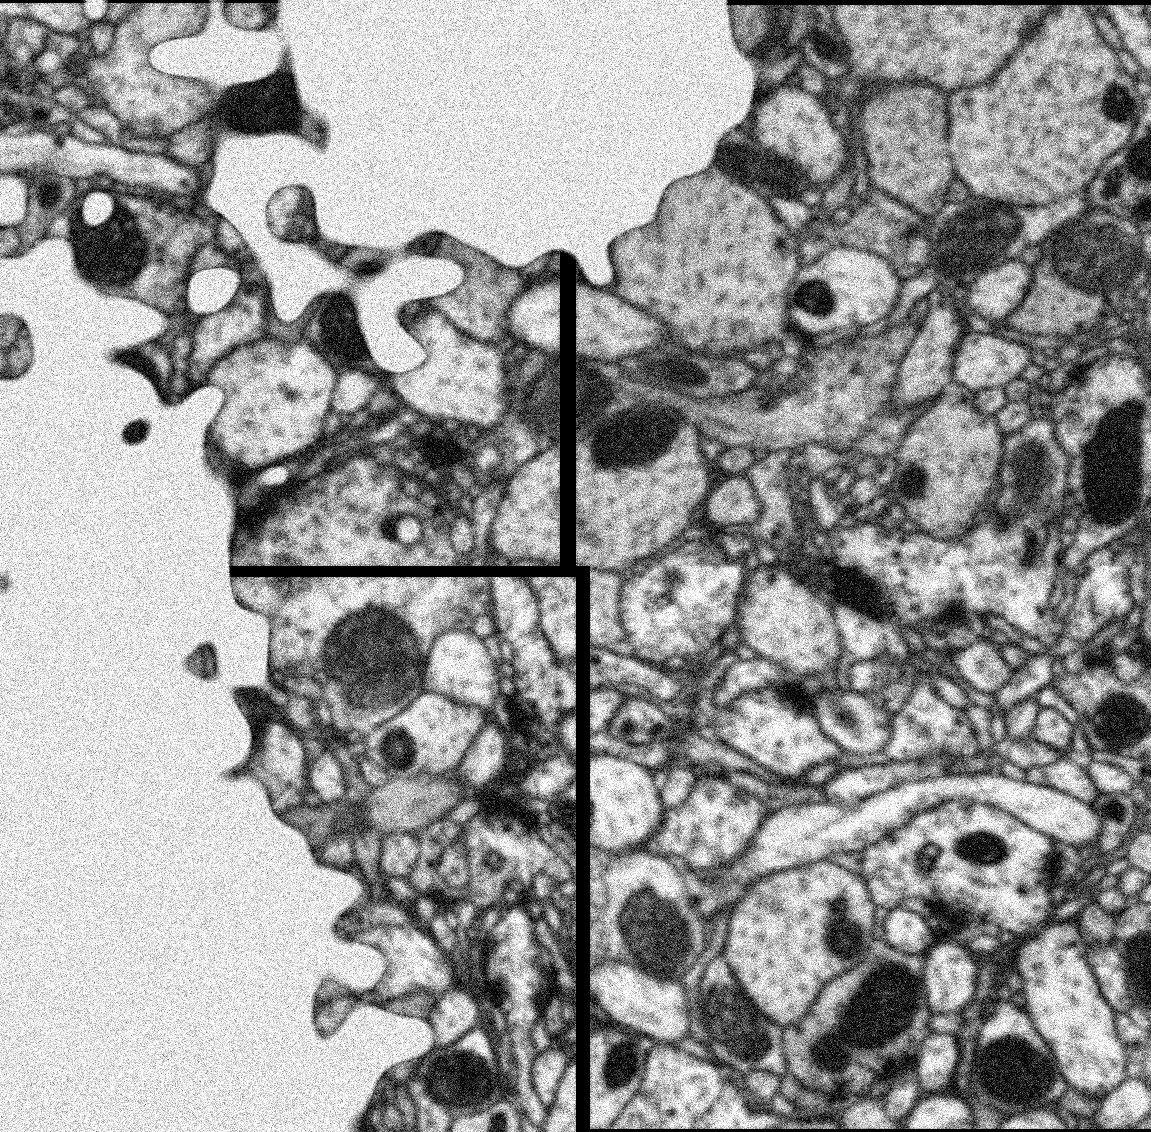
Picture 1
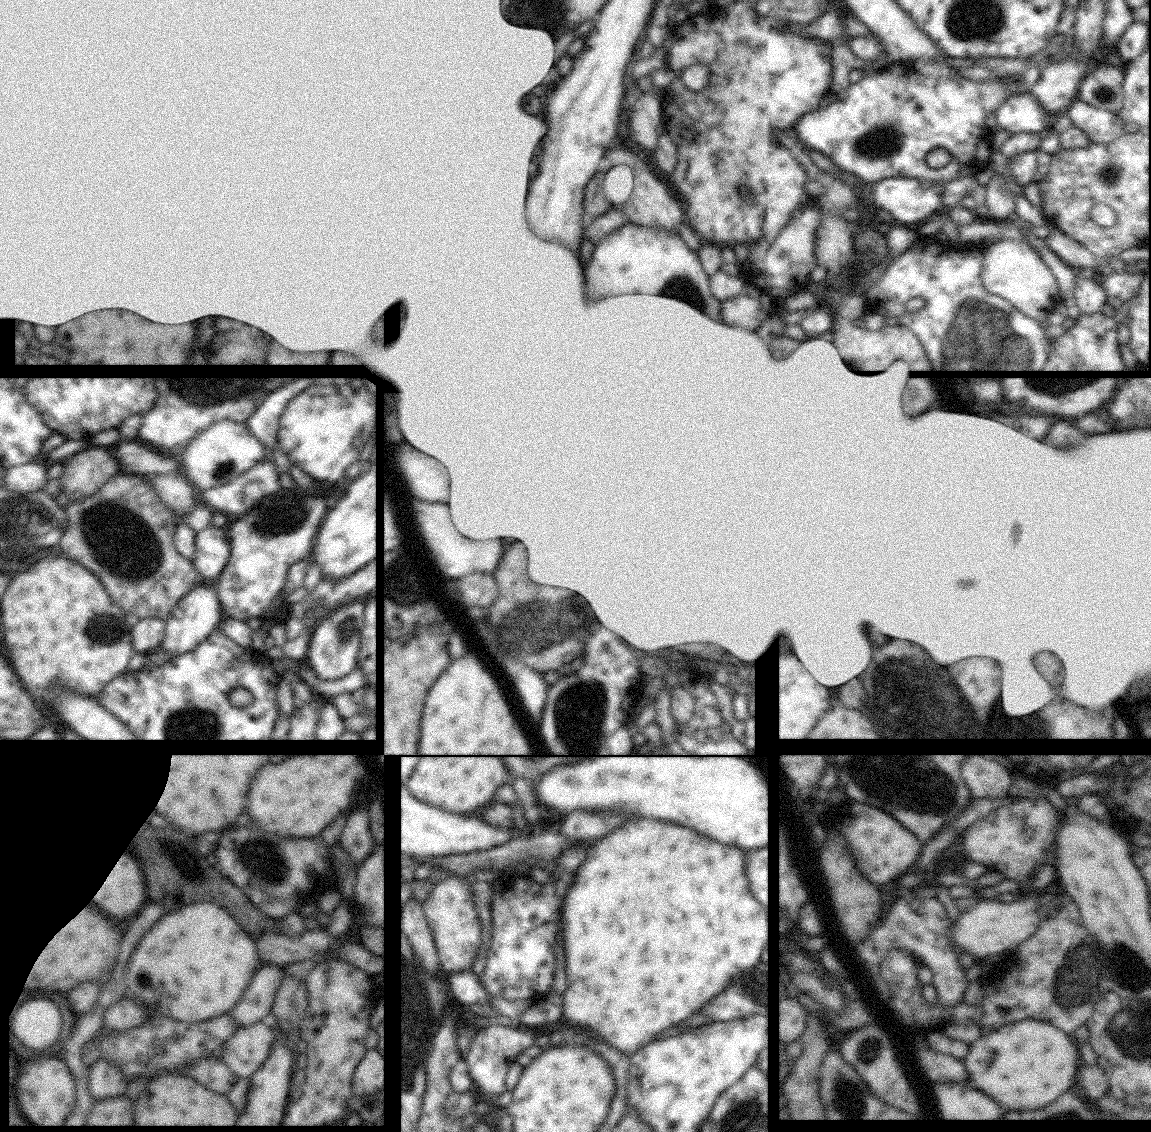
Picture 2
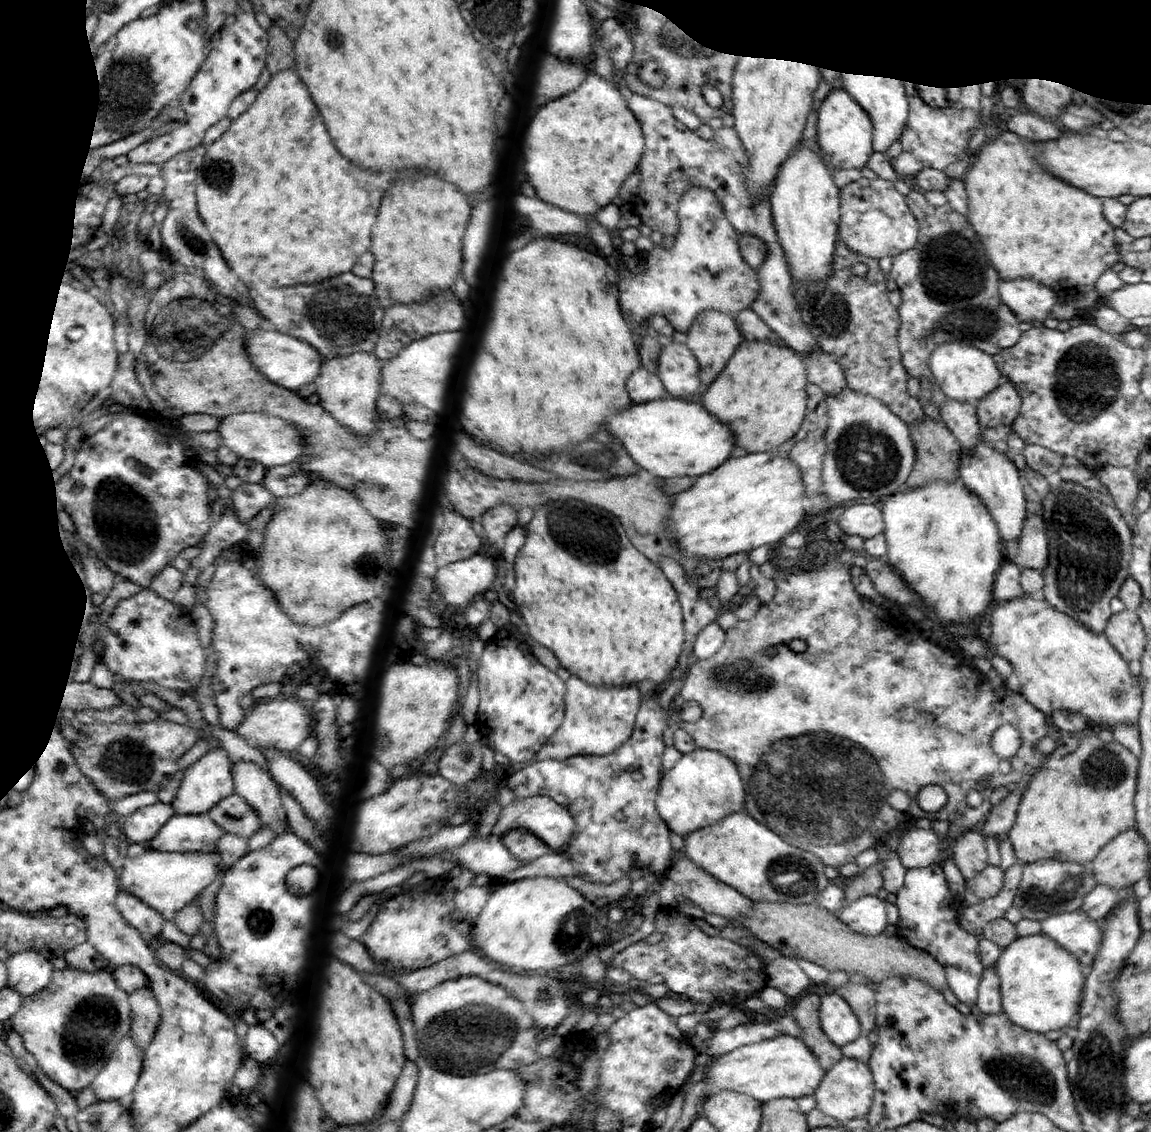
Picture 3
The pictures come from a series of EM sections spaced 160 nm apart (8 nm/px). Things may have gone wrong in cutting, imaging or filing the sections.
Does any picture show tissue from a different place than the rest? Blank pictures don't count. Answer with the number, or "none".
none

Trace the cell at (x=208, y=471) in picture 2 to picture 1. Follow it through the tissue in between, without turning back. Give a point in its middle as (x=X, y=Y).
(x=941, y=1123)

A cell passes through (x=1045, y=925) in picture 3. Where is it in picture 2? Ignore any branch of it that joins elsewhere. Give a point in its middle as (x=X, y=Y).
(x=125, y=1013)

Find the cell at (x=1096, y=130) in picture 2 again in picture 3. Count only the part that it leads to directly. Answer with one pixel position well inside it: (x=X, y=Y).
(x=140, y=829)

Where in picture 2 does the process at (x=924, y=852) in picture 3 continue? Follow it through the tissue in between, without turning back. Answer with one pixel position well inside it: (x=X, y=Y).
(x=373, y=1073)

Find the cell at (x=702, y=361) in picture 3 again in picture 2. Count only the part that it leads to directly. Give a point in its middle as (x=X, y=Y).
(x=451, y=909)

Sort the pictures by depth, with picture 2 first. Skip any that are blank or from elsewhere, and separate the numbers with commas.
2, 1, 3

